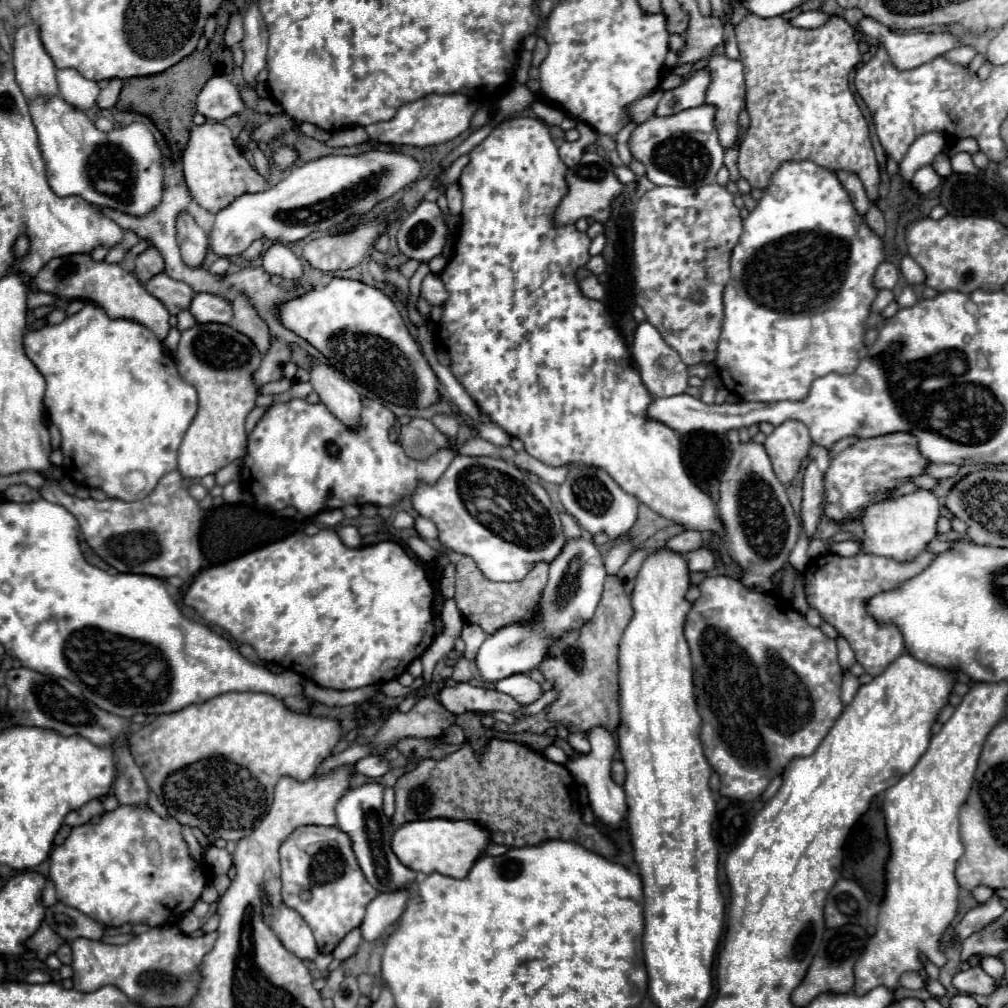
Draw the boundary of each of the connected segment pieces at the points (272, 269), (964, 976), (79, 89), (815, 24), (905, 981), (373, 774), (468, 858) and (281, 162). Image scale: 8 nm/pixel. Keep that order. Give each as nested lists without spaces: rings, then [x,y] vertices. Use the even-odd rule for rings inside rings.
[[[273,244],[267,248],[265,254],[261,254],[263,260],[263,268],[269,274],[277,274],[281,278],[289,278],[289,280],[297,280],[303,274],[301,268],[301,260],[285,246],[285,244]]]
[[[971,966],[967,970],[961,970],[955,978],[953,984],[959,992],[965,994],[993,994],[995,986],[993,986],[993,978],[989,974],[985,974],[985,970],[981,966]]]
[[[57,70],[57,82],[59,82],[59,94],[67,104],[79,110],[89,110],[95,106],[99,94],[97,82],[85,80],[81,74],[73,70]]]
[[[809,10],[809,12],[801,12],[797,18],[793,18],[791,24],[799,26],[799,28],[819,28],[829,18],[831,18],[831,14],[827,14],[823,10]]]
[[[906,972],[901,976],[899,985],[907,989],[918,990],[924,987],[924,981],[919,973]]]
[[[371,754],[371,756],[363,758],[363,760],[359,760],[359,762],[355,764],[355,770],[357,770],[359,774],[369,776],[369,778],[381,778],[383,774],[389,772],[389,760],[387,760],[383,754],[381,754],[381,756]]]
[[[415,820],[415,822],[407,822],[403,826],[399,826],[391,838],[391,848],[395,852],[395,856],[399,858],[399,862],[415,872],[423,872],[423,874],[433,874],[439,872],[443,876],[451,876],[451,878],[461,878],[467,876],[473,860],[477,860],[479,856],[483,856],[483,848],[489,844],[489,832],[485,828],[481,828],[479,824],[473,824],[469,820]]]
[[[279,146],[277,152],[273,154],[273,160],[275,160],[277,168],[281,168],[281,170],[289,168],[295,162],[295,158],[297,158],[297,152],[291,146]]]

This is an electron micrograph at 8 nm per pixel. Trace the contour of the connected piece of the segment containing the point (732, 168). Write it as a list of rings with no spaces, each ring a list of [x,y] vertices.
[[[731,148],[725,152],[725,166],[731,174],[731,180],[737,182],[741,176],[739,176],[739,170],[737,170],[737,148]]]

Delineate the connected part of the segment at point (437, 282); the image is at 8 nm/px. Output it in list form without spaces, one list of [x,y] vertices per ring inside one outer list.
[[[427,274],[421,284],[421,296],[427,298],[433,306],[443,306],[449,298],[449,292],[437,274]]]

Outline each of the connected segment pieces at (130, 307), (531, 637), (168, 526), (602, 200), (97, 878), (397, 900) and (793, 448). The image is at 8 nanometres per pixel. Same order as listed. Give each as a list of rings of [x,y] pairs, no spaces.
[[[71,254],[63,258],[49,260],[37,274],[35,284],[41,292],[55,294],[65,300],[89,300],[101,306],[109,318],[129,318],[139,324],[145,324],[149,330],[155,332],[159,340],[163,340],[169,332],[169,312],[165,306],[137,282],[137,278],[123,270],[119,264],[109,264],[105,260],[95,262],[91,254]]]
[[[585,538],[569,540],[563,546],[561,554],[551,562],[549,582],[543,592],[537,616],[531,622],[511,624],[497,630],[481,644],[475,660],[481,678],[487,682],[497,682],[505,676],[511,676],[513,672],[531,672],[533,668],[537,668],[537,664],[541,664],[541,660],[545,658],[549,644],[553,644],[567,630],[579,628],[581,624],[591,620],[601,600],[605,576],[607,574],[599,548]]]
[[[177,470],[159,480],[157,488],[151,492],[153,496],[137,502],[123,502],[115,498],[81,500],[65,494],[51,472],[45,472],[43,476],[47,478],[47,484],[39,490],[39,494],[49,502],[65,506],[79,520],[87,544],[97,552],[97,556],[101,556],[119,572],[147,574],[155,578],[181,576],[189,582],[201,570],[201,510],[197,500],[193,500],[187,488],[181,486],[181,474]]]
[[[585,152],[581,162],[573,168],[567,168],[567,194],[559,202],[557,210],[553,212],[553,224],[565,226],[575,224],[579,218],[593,218],[597,222],[607,222],[611,216],[611,200],[621,194],[623,184],[613,174],[613,166],[595,152]]]
[[[121,804],[113,812],[105,812],[95,822],[75,826],[67,840],[53,848],[49,862],[49,878],[55,884],[57,900],[105,926],[147,924],[157,928],[173,924],[193,908],[209,882],[207,866],[201,866],[201,862],[189,854],[187,842],[181,834],[181,824],[175,818],[161,818],[149,806]]]
[[[405,890],[395,892],[393,896],[379,894],[375,900],[371,900],[367,904],[365,918],[359,926],[363,938],[367,942],[381,938],[401,918],[407,900],[409,900],[409,892],[405,892]]]
[[[787,420],[767,436],[765,450],[771,458],[777,480],[783,486],[789,486],[799,474],[801,462],[807,458],[811,444],[809,430],[799,420]]]

